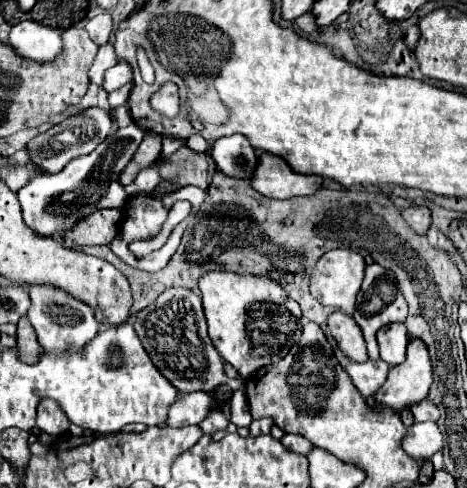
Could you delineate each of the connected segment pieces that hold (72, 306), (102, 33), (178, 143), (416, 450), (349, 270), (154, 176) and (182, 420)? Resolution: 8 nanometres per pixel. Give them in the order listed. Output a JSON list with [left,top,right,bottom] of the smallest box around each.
[[29,286,99,352],[85,14,113,46],[163,136,183,158],[403,422,445,460],[311,250,365,314],[125,162,161,196],[167,392,215,428]]

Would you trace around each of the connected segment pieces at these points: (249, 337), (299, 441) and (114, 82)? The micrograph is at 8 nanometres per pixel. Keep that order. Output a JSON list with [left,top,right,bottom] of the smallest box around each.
[[199,272,301,378],[281,434,313,454],[103,62,131,92]]

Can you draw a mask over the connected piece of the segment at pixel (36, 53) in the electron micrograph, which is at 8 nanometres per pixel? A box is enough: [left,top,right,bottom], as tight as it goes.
[9,20,63,60]

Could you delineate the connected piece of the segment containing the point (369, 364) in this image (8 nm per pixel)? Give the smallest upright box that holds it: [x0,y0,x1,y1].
[345,360,391,398]

